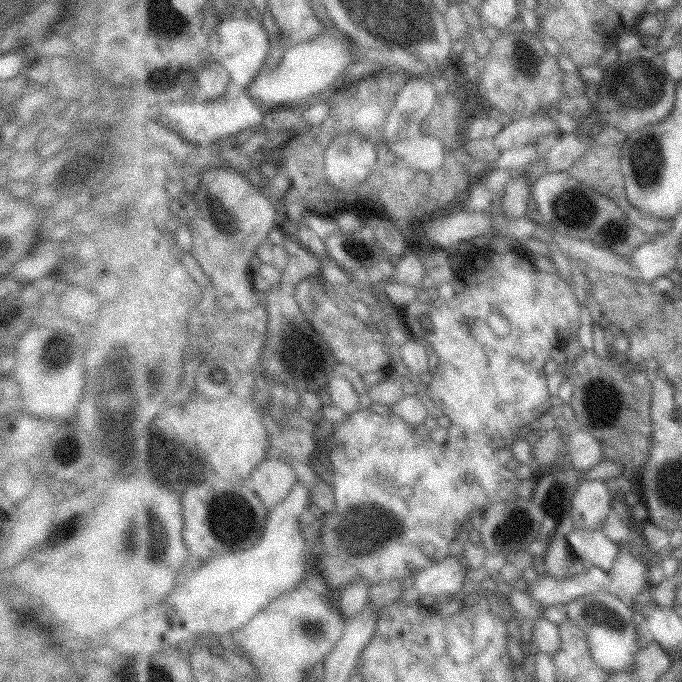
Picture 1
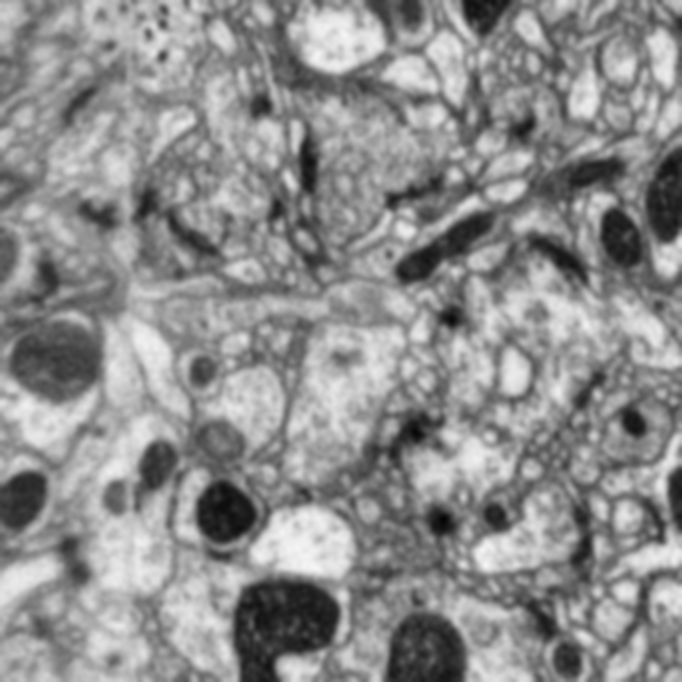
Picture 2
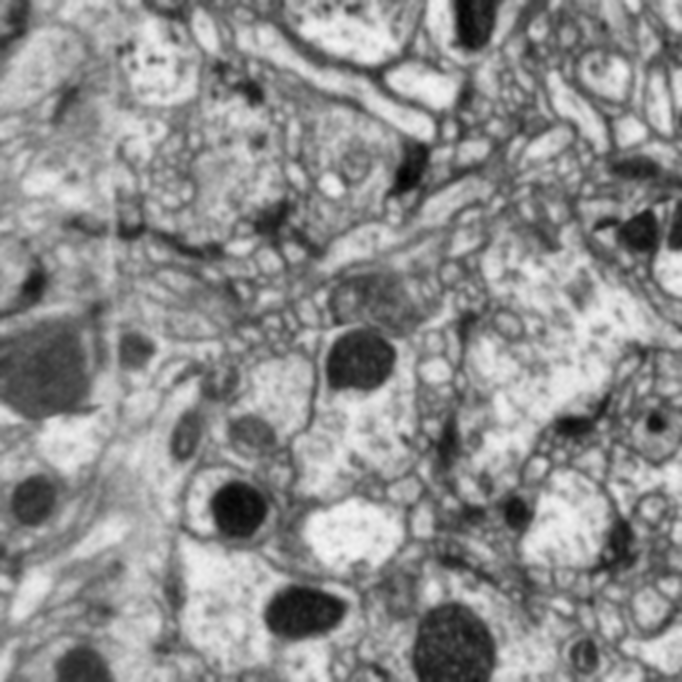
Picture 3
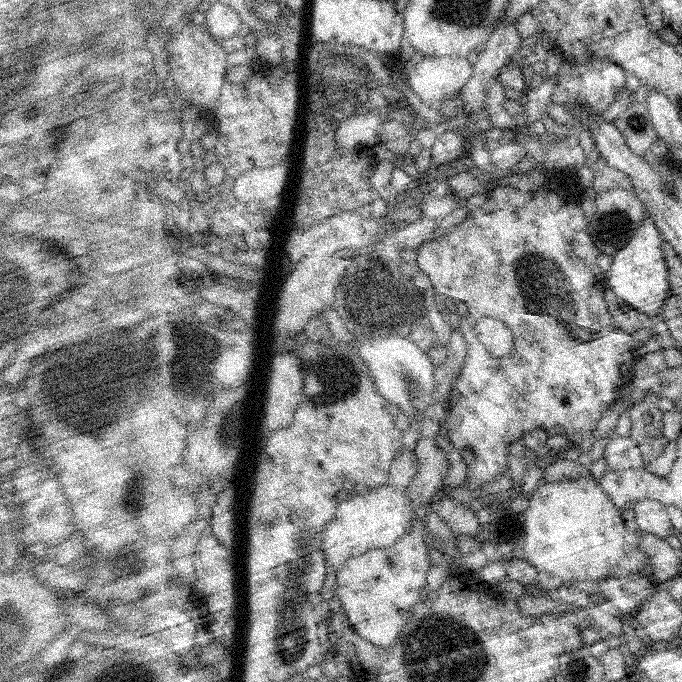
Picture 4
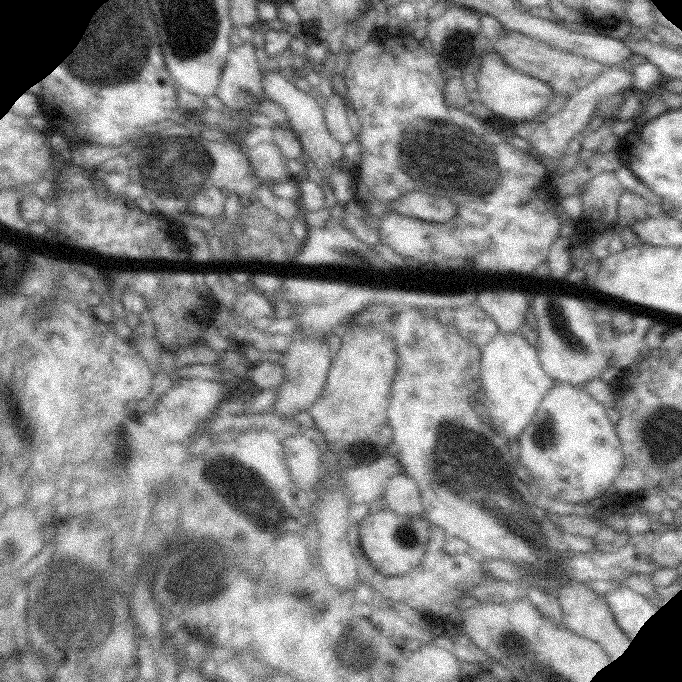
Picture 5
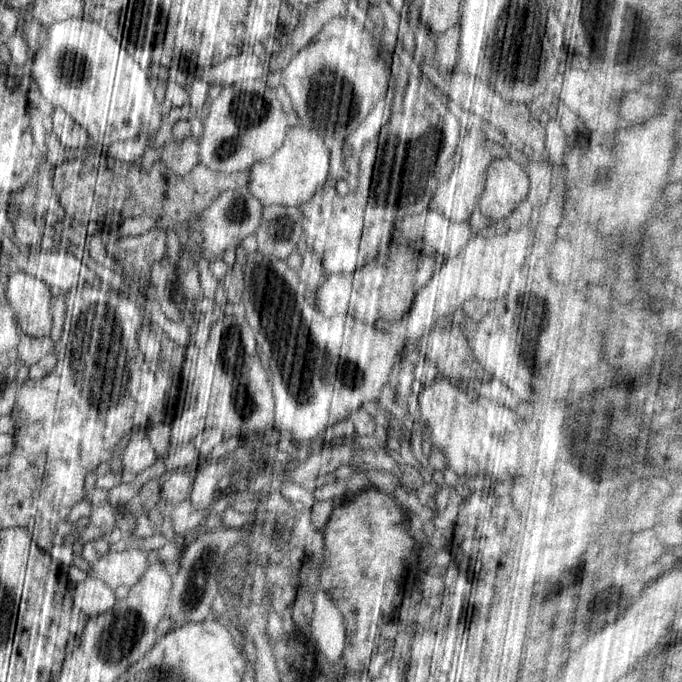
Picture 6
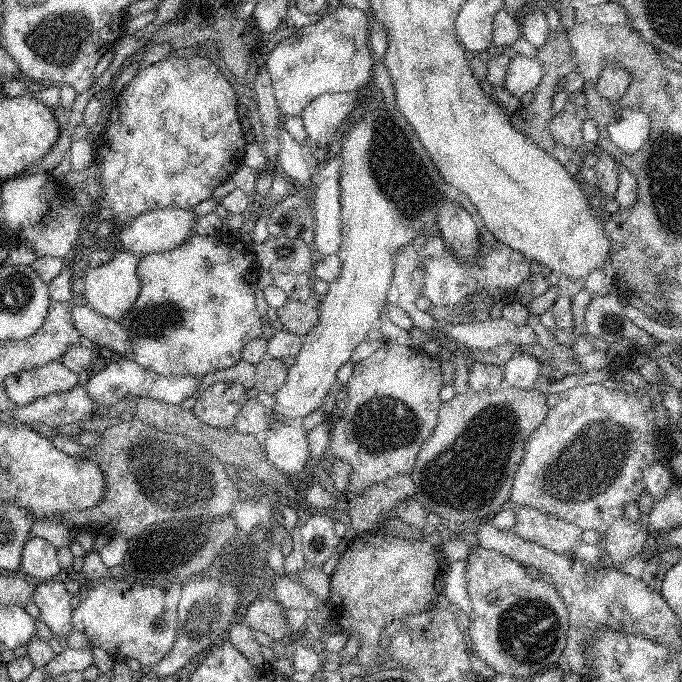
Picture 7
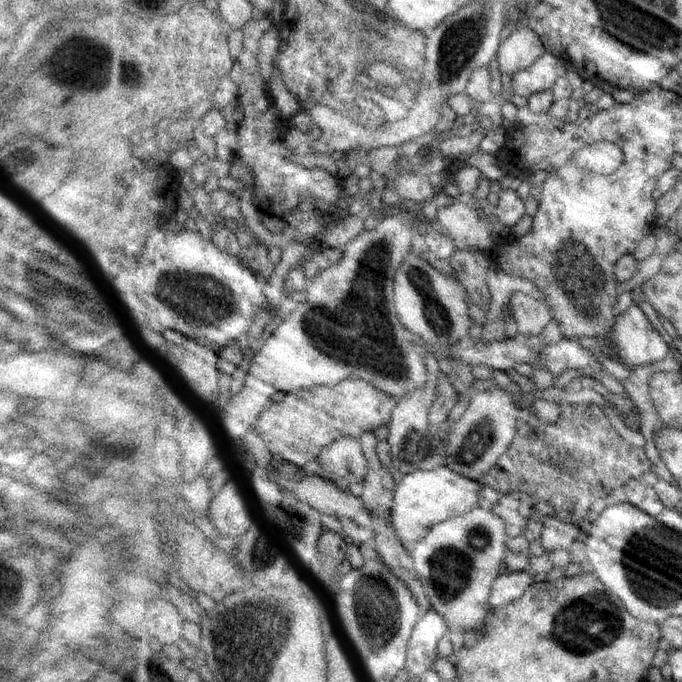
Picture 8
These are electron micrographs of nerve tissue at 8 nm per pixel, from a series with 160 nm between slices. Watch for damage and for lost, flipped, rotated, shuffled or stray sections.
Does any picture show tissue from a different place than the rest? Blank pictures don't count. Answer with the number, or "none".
7

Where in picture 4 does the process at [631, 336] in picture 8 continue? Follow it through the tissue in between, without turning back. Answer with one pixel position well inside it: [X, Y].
[639, 275]

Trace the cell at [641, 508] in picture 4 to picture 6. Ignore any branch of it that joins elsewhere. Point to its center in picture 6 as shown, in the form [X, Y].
[70, 134]

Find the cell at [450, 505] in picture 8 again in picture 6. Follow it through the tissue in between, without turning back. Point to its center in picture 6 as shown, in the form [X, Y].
[298, 168]

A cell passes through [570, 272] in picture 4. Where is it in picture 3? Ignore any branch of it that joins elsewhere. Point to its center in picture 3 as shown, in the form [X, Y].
[583, 317]

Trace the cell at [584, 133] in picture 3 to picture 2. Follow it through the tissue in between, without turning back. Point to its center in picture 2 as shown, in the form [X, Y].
[527, 24]

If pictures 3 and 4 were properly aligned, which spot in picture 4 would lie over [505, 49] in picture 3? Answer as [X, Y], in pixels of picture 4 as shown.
[488, 39]

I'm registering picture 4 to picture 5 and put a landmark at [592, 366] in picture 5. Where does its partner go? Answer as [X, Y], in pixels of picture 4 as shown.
[463, 560]

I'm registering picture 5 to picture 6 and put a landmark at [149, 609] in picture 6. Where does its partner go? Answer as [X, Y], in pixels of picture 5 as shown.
[200, 61]

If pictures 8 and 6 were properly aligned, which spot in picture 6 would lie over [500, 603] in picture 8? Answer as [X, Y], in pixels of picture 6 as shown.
[216, 63]

